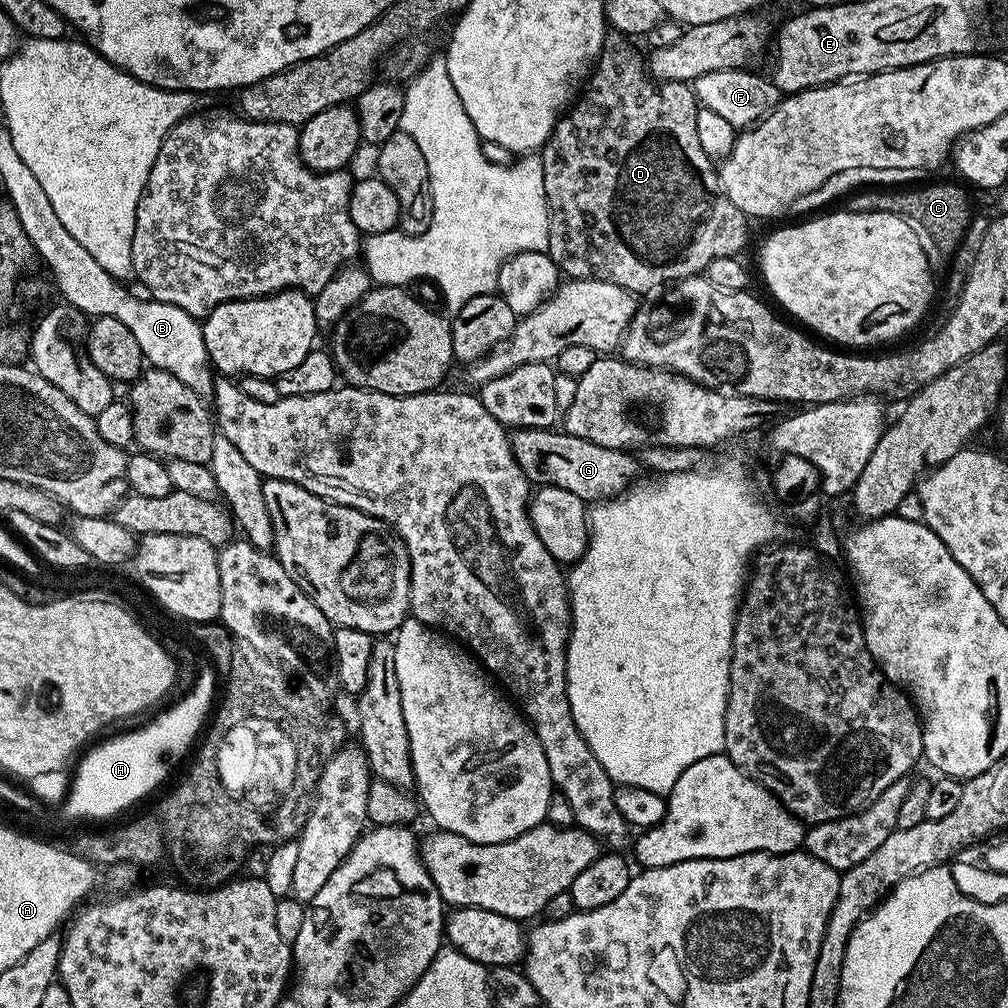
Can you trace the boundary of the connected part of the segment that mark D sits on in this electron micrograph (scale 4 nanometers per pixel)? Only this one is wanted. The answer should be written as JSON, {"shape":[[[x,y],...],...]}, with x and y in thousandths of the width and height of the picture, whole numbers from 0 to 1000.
{"shape":[[[607,30],[600,35],[599,48],[595,51],[595,56],[591,59],[591,65],[587,68],[582,80],[581,86],[578,88],[577,94],[557,114],[552,120],[550,129],[546,133],[546,137],[540,142],[536,160],[540,166],[540,191],[544,197],[544,248],[543,251],[548,255],[548,259],[555,264],[557,271],[561,275],[570,276],[572,278],[600,278],[601,280],[609,280],[609,284],[617,284],[621,288],[625,288],[629,292],[642,292],[650,287],[658,286],[664,280],[672,278],[680,278],[682,274],[693,274],[701,267],[705,258],[710,258],[714,254],[735,253],[734,249],[742,242],[742,222],[743,215],[739,214],[736,208],[732,208],[732,204],[728,204],[728,200],[724,200],[724,196],[718,190],[718,186],[714,183],[714,173],[711,164],[708,162],[707,156],[700,153],[700,149],[696,149],[696,141],[692,141],[692,125],[690,124],[690,108],[692,100],[686,82],[678,83],[677,81],[665,81],[664,79],[649,79],[643,74],[640,57],[635,56],[635,52],[630,48],[628,41],[624,37],[616,35],[614,32]]]}

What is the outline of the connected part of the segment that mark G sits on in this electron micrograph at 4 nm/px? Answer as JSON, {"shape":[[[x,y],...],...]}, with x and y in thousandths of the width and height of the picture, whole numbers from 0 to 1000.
{"shape":[[[514,425],[507,430],[506,436],[510,454],[522,470],[524,477],[532,482],[554,482],[558,486],[565,486],[565,490],[573,490],[573,494],[577,494],[580,498],[598,498],[616,491],[620,487],[621,481],[630,477],[636,471],[634,468],[637,468],[634,455],[626,447],[593,442],[593,438],[573,435],[559,427]]]}

